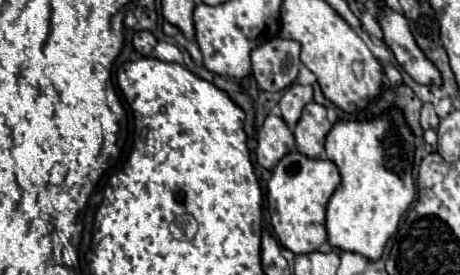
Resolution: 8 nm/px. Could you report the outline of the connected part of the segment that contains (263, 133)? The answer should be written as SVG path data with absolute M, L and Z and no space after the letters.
M268 114L264 120L260 132L258 132L258 148L256 148L256 160L264 168L274 168L280 158L284 158L288 152L296 148L294 134L282 122L280 116Z

